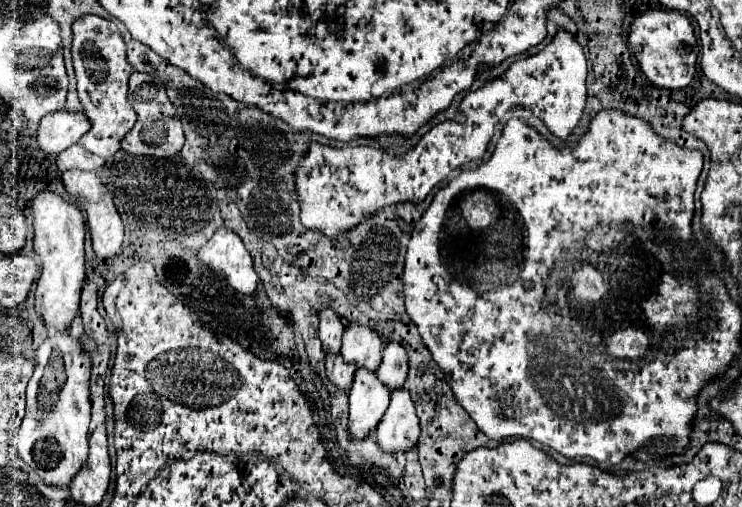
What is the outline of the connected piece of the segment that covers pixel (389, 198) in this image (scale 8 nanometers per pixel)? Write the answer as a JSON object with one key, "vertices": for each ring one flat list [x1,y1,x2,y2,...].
{"vertices":[[558,28,544,50,528,56,524,64,512,64,506,74,468,92,458,106,458,112,464,116,462,122,444,120,432,126,406,154,390,154,386,148,374,146,334,148,310,142,294,172,302,226,324,236,340,236,348,234,386,206,404,202,420,204,430,190,454,170,484,156,496,124,514,108,530,110,556,138,566,142,584,114,586,74,588,68,582,46,568,30]]}

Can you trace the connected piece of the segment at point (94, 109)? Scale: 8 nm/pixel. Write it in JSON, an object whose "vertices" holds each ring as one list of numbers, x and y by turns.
{"vertices":[[82,16,72,26,72,62,78,78,78,96,92,128,80,138,80,144,102,158,120,148,120,140,136,122,136,112,126,100,132,66,126,60,126,44,118,28,102,16]]}

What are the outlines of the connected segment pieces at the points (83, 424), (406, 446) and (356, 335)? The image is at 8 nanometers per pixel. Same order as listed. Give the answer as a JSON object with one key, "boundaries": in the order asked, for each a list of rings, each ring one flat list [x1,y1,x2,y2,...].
{"boundaries":[[[50,334,36,354,36,370,28,382,26,416,16,432,18,456,36,470,48,486,70,486,76,472,88,460,88,424,90,424,90,360,72,334]],[[394,390,390,406,376,428,376,442,382,452,408,452,420,438,420,424,408,390]],[[352,324,344,330,340,354,344,360,348,360,348,364,376,372,382,360,382,340,372,328]]]}

